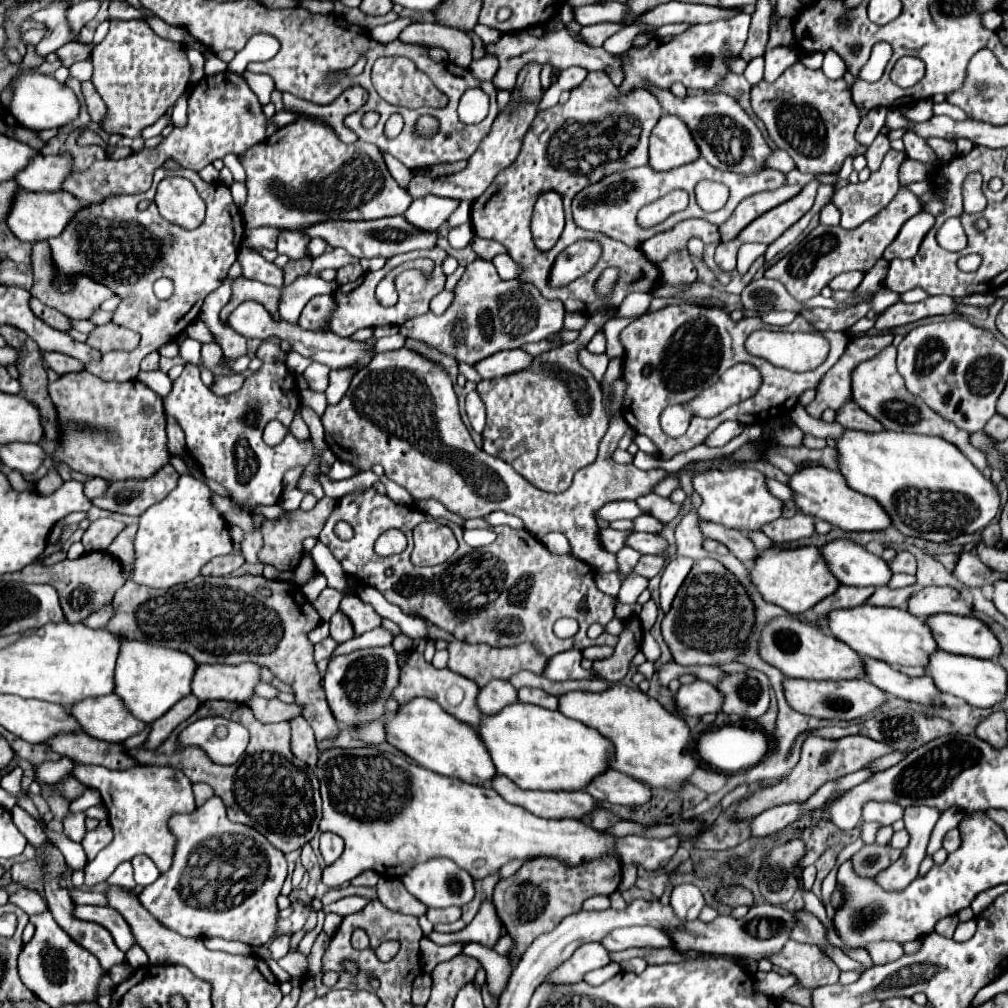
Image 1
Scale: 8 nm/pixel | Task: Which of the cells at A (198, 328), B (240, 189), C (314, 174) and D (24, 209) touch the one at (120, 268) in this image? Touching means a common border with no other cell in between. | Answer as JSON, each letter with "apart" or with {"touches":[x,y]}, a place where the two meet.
{"A":{"touches":[191,323]},"B":{"touches":[232,198]},"C":{"touches":[242,217]},"D":{"touches":[69,223]}}

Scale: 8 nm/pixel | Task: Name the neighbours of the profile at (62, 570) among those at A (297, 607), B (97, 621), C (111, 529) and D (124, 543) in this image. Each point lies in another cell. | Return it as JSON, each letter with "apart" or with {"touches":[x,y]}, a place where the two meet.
{"A":{"touches":[116,592]},"B":{"touches":[95,611]},"C":{"touches":[96,550]},"D":{"touches":[114,557]}}

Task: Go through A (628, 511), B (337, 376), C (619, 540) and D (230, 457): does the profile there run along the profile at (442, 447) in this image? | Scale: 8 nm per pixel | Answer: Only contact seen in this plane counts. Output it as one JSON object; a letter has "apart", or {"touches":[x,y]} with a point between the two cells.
{"A":{"touches":[612,501]},"B":{"touches":[346,389]},"C":{"touches":[602,545]},"D":{"touches":[332,452]}}

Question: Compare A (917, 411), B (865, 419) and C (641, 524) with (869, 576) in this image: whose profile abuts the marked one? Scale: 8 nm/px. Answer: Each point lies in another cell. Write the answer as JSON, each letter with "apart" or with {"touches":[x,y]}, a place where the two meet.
{"A":"apart","B":"apart","C":"apart"}

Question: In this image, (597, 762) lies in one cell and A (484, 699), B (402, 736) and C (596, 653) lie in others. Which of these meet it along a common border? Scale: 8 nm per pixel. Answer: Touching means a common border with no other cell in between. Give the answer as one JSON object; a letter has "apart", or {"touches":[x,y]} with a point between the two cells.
{"A":{"touches":[501,710]},"B":{"touches":[487,751]},"C":"apart"}

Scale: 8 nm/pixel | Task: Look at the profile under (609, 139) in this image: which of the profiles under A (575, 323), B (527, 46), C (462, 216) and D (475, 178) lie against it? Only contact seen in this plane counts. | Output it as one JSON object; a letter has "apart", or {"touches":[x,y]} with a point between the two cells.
{"A":{"touches":[578,313]},"B":{"touches":[605,73]},"C":{"touches":[470,211]},"D":{"touches":[508,165]}}

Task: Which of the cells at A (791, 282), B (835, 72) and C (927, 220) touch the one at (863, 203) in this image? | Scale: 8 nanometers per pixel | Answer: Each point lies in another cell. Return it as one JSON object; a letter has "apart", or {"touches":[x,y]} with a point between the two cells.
{"A":{"touches":[884,207]},"B":"apart","C":"apart"}

